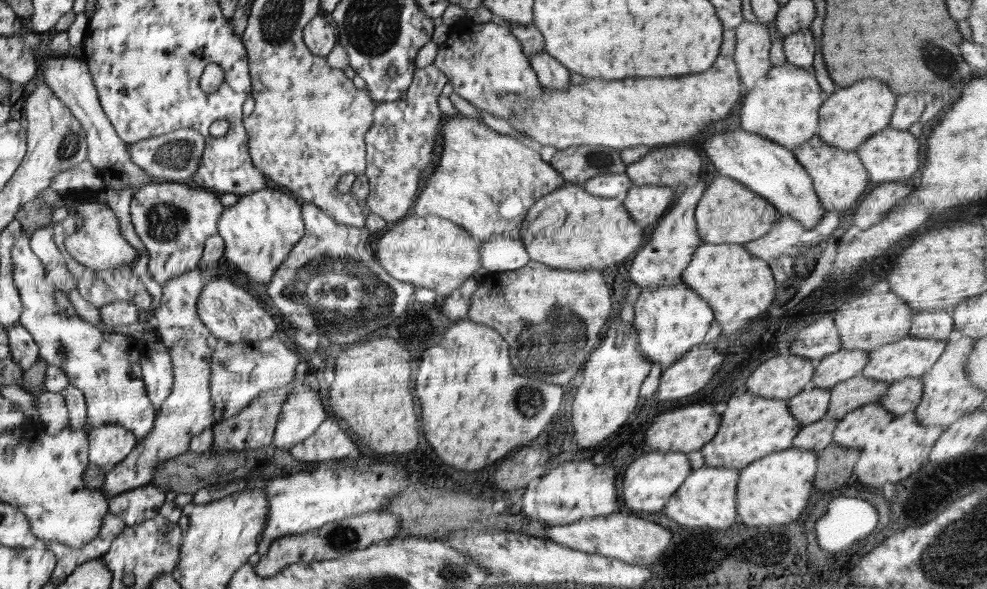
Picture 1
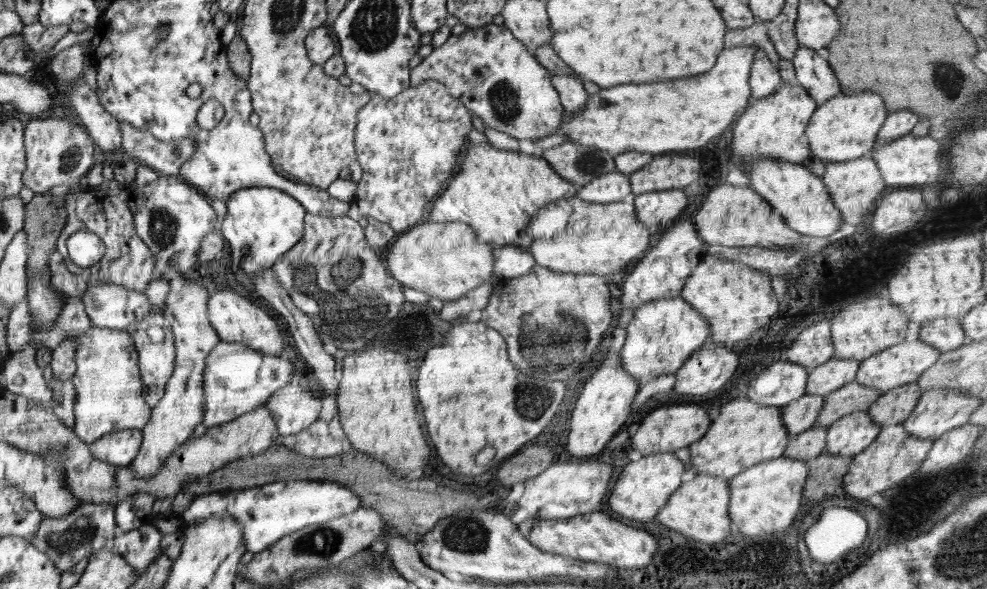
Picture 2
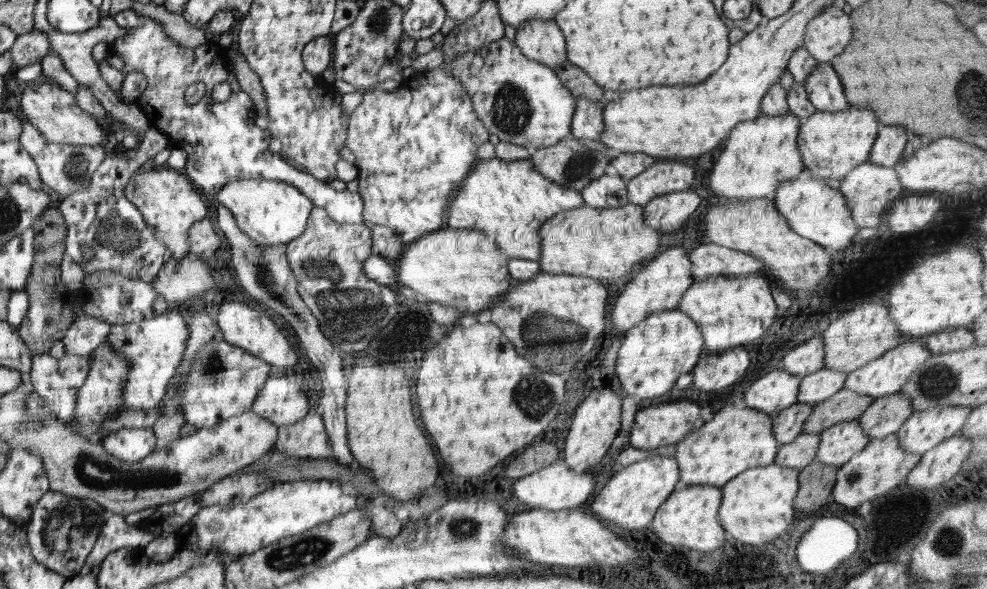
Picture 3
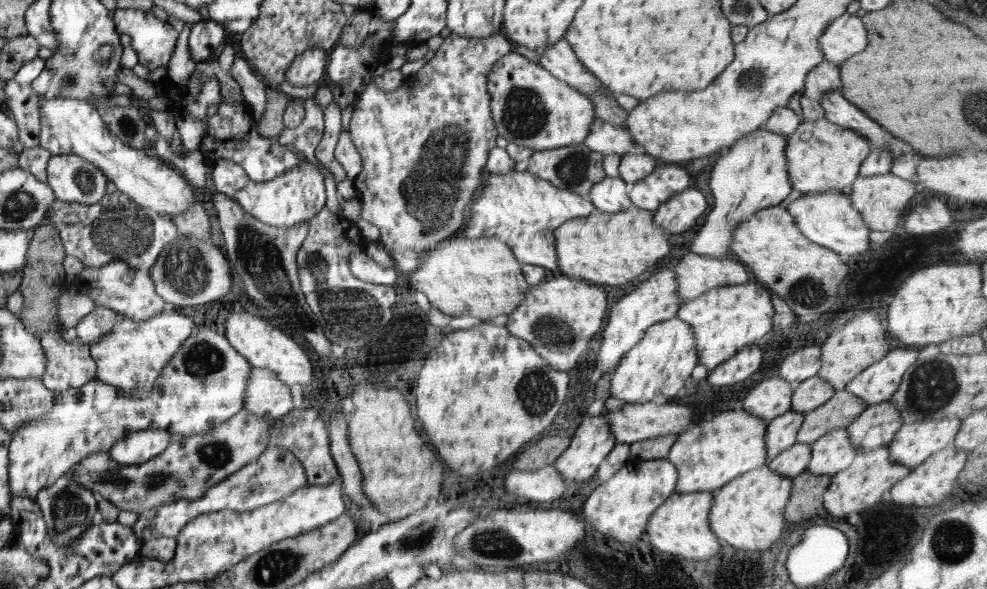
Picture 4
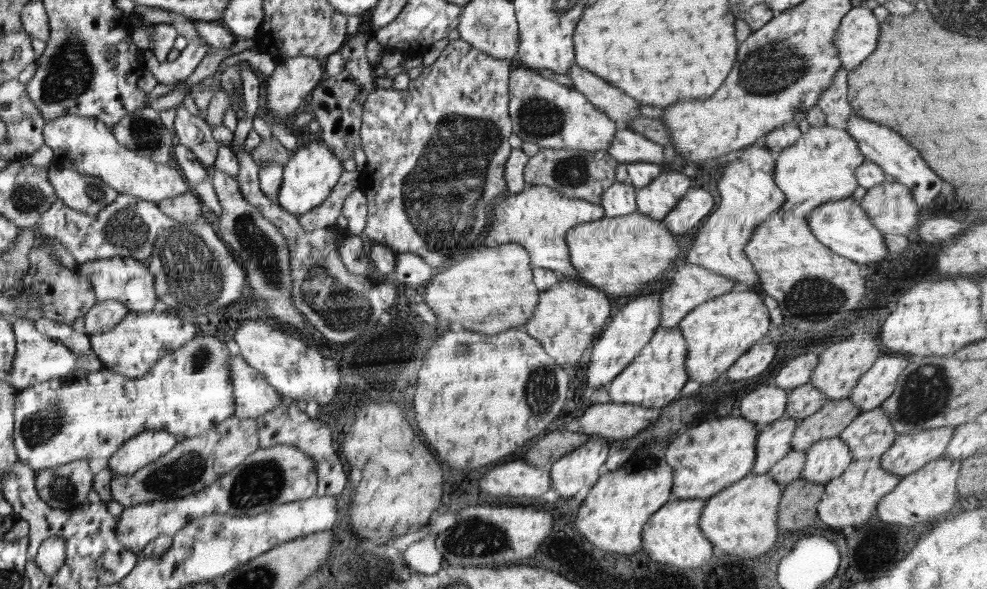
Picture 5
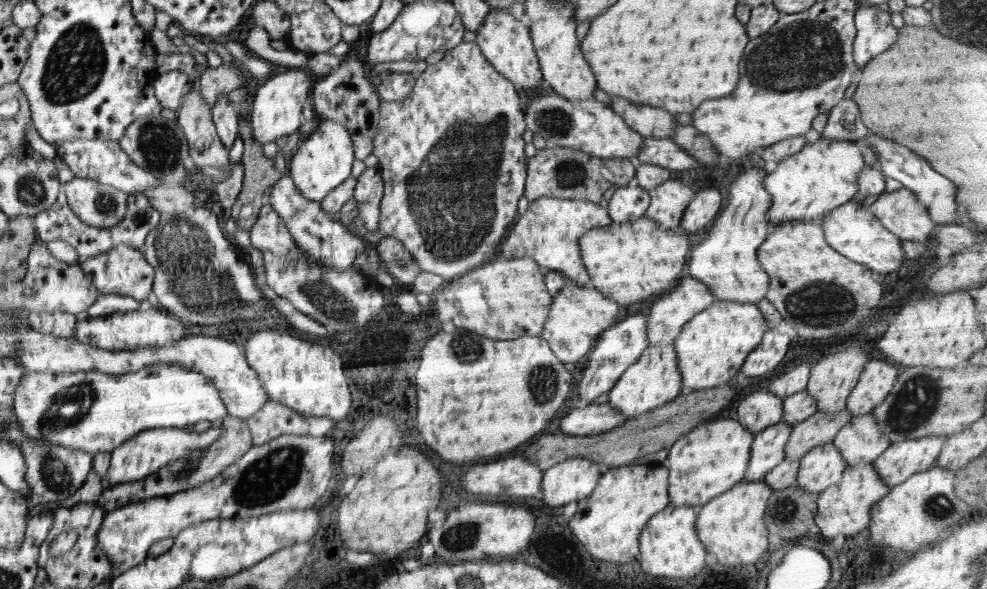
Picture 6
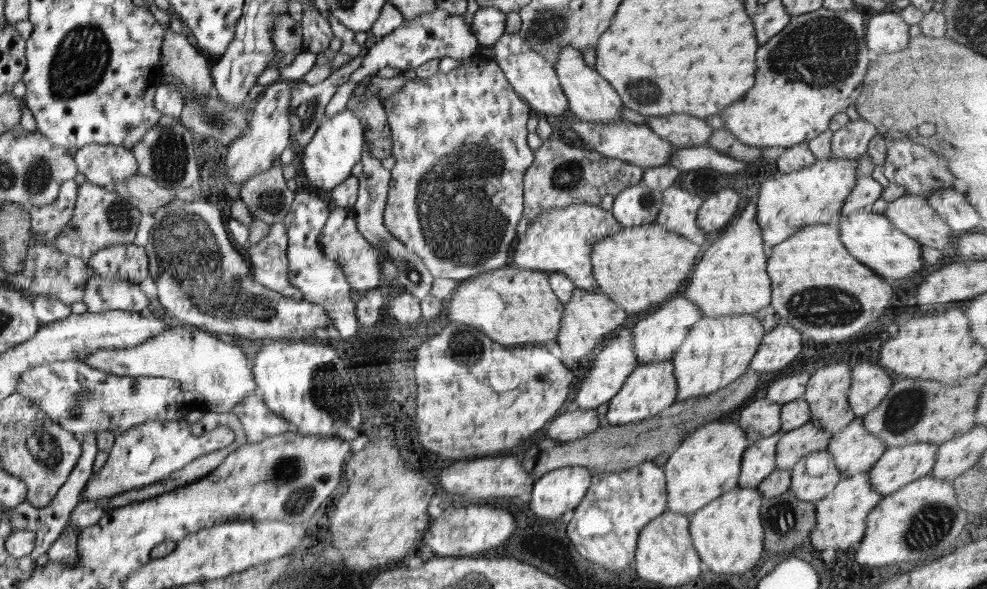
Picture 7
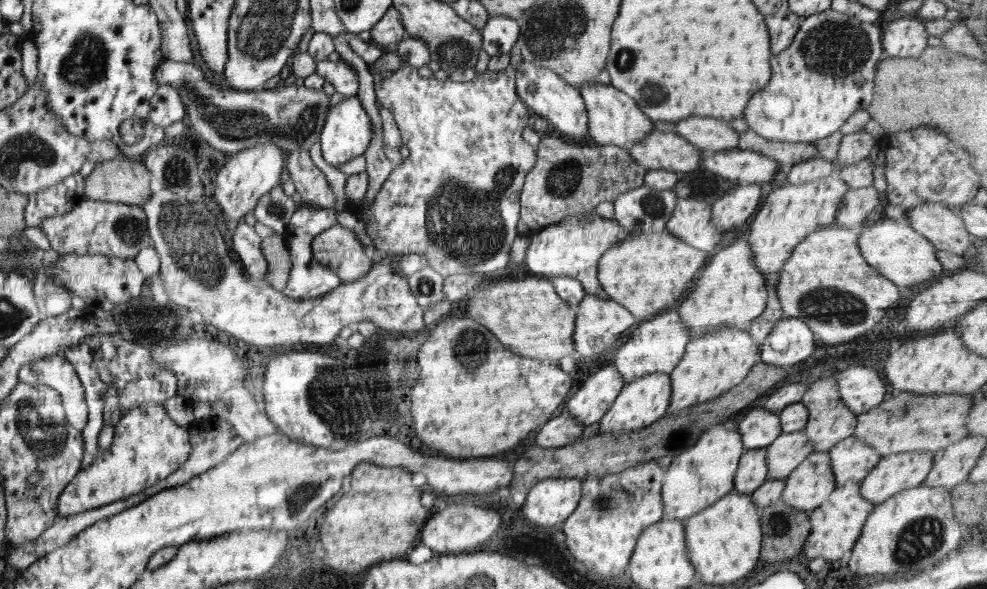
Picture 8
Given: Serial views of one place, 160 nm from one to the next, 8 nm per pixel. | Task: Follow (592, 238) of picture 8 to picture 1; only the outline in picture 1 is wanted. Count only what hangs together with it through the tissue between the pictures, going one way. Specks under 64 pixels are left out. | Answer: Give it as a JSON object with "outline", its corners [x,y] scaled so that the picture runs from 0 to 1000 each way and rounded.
{"outline":[[[468,194],[462,195],[461,199],[453,197],[452,204],[450,204],[450,211],[447,212],[447,231],[450,234],[450,241],[448,241],[448,255],[443,258],[442,275],[439,287],[436,295],[430,302],[428,319],[426,319],[426,326],[424,326],[422,334],[418,343],[417,362],[421,362],[429,368],[440,365],[454,375],[458,375],[460,380],[472,389],[476,397],[487,409],[494,407],[496,402],[501,402],[503,399],[513,399],[517,406],[527,406],[528,401],[526,399],[526,390],[529,375],[533,370],[533,362],[537,357],[541,341],[571,314],[572,306],[570,304],[570,299],[557,277],[548,270],[547,261],[544,256],[533,250],[525,236],[517,229],[511,229],[501,222],[484,202],[477,202]]]}

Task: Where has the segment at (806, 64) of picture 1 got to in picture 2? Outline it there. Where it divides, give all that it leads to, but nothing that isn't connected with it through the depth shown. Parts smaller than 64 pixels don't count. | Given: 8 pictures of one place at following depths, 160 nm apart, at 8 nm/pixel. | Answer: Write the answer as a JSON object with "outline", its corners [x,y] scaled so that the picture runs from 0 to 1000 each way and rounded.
{"outline":[[[809,76],[801,104],[807,139],[818,153],[828,178],[839,173],[852,153],[849,134],[835,92],[829,92],[821,80]]]}

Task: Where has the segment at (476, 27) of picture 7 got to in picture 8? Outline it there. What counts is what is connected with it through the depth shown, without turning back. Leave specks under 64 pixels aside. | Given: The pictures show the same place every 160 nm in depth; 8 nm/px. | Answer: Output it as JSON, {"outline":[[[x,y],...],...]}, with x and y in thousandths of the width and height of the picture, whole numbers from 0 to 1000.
{"outline":[[[510,27],[494,29],[488,54],[488,80],[496,93],[516,92],[527,65],[524,34]]]}

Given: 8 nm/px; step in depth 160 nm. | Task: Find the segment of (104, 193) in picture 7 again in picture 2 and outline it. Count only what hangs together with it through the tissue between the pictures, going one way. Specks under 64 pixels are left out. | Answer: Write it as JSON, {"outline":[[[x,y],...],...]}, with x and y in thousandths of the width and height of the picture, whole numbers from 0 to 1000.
{"outline":[[[51,194],[47,200],[34,200],[24,217],[24,255],[28,260],[28,278],[24,292],[24,314],[33,323],[36,331],[49,328],[55,316],[72,312],[74,317],[82,314],[86,299],[95,280],[95,244],[94,234],[85,217],[70,199],[61,194]]]}

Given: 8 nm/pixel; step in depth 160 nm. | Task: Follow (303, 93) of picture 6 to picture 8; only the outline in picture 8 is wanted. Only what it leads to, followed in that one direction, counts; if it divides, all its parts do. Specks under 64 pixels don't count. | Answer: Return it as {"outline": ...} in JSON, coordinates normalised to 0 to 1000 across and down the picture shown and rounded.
{"outline":[[[274,239],[249,250],[231,267],[222,289],[219,304],[217,334],[225,360],[225,374],[229,384],[238,389],[248,363],[255,358],[263,333],[274,326],[284,307],[284,294],[288,289],[288,256]]]}

